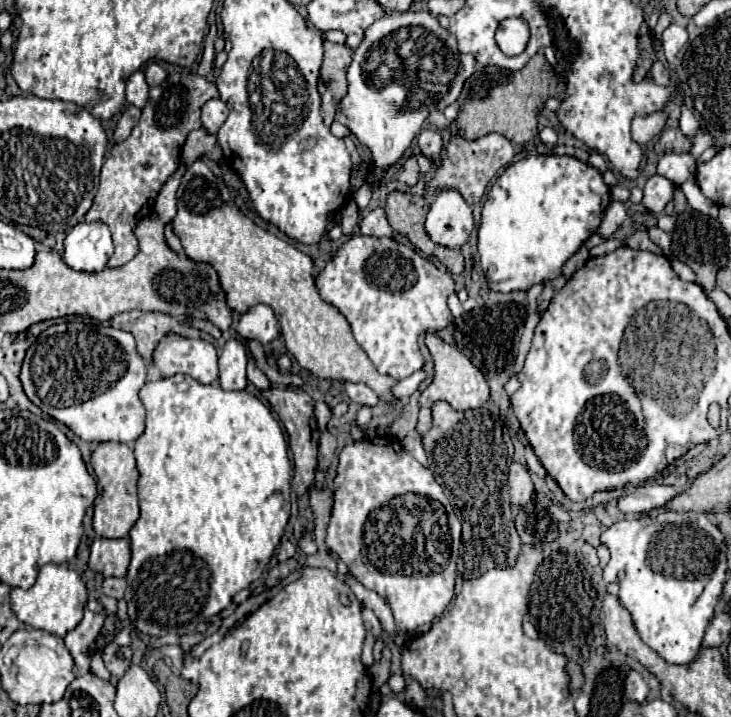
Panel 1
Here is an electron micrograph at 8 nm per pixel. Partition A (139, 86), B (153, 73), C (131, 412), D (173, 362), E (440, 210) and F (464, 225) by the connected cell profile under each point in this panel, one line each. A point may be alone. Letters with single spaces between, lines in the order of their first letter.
A
B
C
D
E F

